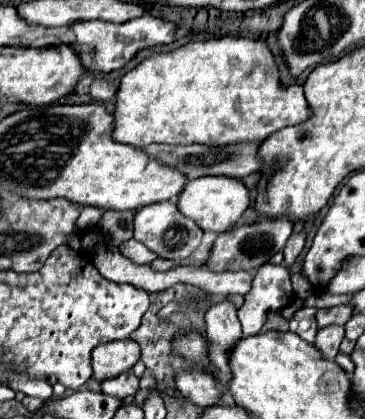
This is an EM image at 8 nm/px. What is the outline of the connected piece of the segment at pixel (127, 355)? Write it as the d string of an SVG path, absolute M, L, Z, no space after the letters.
M117 339L103 343L95 347L91 353L93 379L101 383L105 379L113 379L121 373L127 373L133 369L139 357L141 357L141 349L139 343L133 339Z

